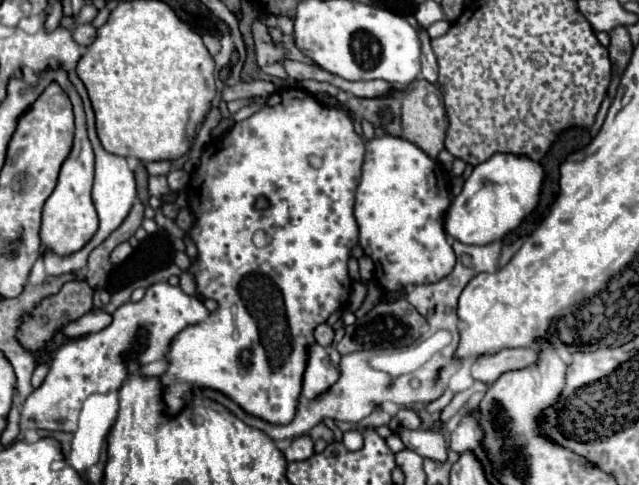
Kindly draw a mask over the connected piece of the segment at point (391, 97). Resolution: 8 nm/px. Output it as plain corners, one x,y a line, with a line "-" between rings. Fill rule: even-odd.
418,78
418,80
414,80
412,84
408,84
404,88
392,86
390,94
380,96
380,98
358,98
358,96
352,96
348,92
342,92
340,88
336,88
332,84
316,82
316,80
302,80
298,84
300,84
302,90
306,90
310,94
328,92
328,94
336,96
342,104
346,104
356,114
358,120
364,118
374,128
382,128
390,136
404,138
404,140
416,144
430,158
436,158
440,154
440,150
444,148
444,136
446,136
448,120
446,120
446,110
444,110
444,104
442,104
442,92
438,90
438,86
430,84
424,78

